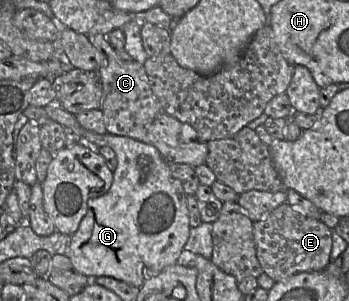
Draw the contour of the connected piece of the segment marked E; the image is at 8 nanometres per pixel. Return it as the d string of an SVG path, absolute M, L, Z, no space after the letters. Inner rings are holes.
M284 203L254 222L253 236L257 259L275 282L300 272L322 271L330 263L332 230L318 219L306 216Z

